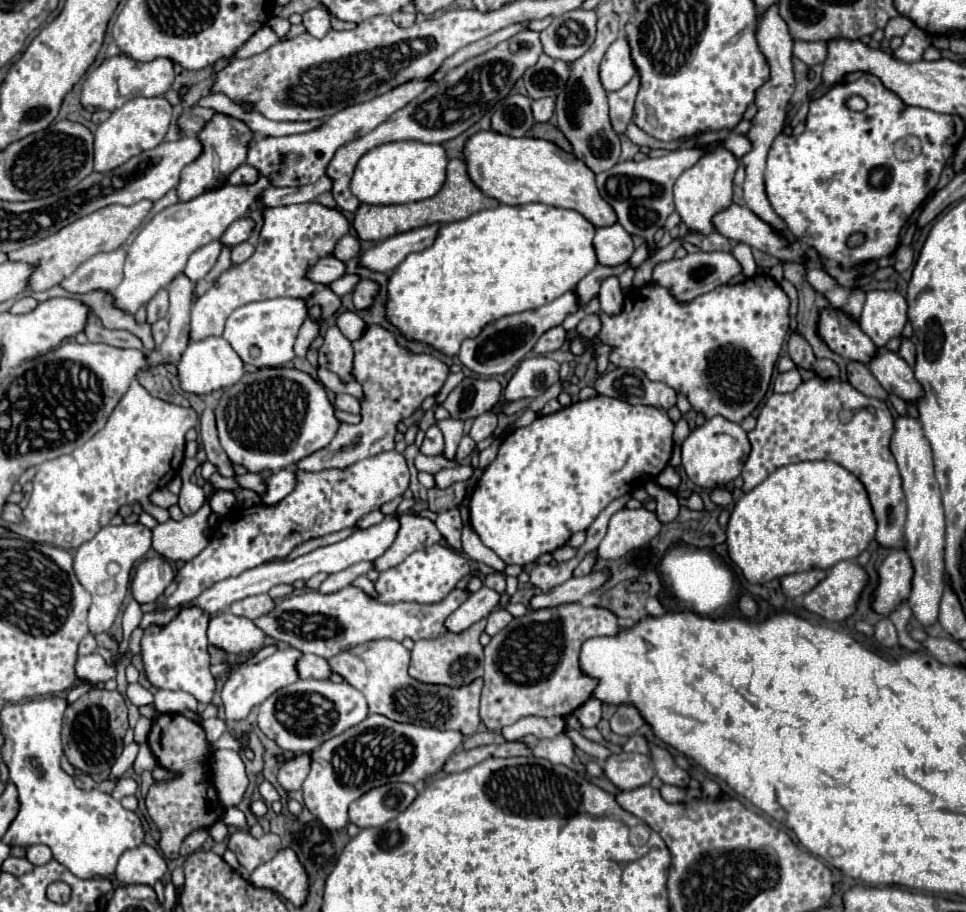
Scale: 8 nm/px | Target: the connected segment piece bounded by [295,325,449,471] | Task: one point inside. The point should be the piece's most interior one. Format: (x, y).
(395, 382)

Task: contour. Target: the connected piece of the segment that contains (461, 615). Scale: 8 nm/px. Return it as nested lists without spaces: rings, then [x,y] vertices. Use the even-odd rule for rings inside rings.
[[[481,587],[477,593],[473,593],[455,613],[449,615],[445,621],[447,629],[453,633],[459,633],[467,627],[471,627],[475,621],[487,617],[499,603],[501,595],[489,587]]]

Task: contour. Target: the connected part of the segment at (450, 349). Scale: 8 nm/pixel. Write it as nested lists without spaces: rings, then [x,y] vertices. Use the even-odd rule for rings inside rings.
[[[543,203],[513,207],[499,205],[495,209],[477,211],[463,221],[443,225],[429,249],[411,253],[393,271],[387,285],[387,317],[409,339],[425,341],[441,353],[453,357],[459,353],[461,341],[479,335],[487,323],[511,313],[537,309],[573,289],[597,265],[593,235],[595,225],[581,213]]]

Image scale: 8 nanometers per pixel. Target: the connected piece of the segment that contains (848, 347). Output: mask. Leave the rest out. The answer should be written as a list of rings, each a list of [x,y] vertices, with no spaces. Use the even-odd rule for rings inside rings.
[[[833,307],[821,313],[819,335],[829,345],[831,351],[839,353],[847,361],[859,361],[869,365],[879,351],[857,323],[851,323],[847,315],[835,311]]]

